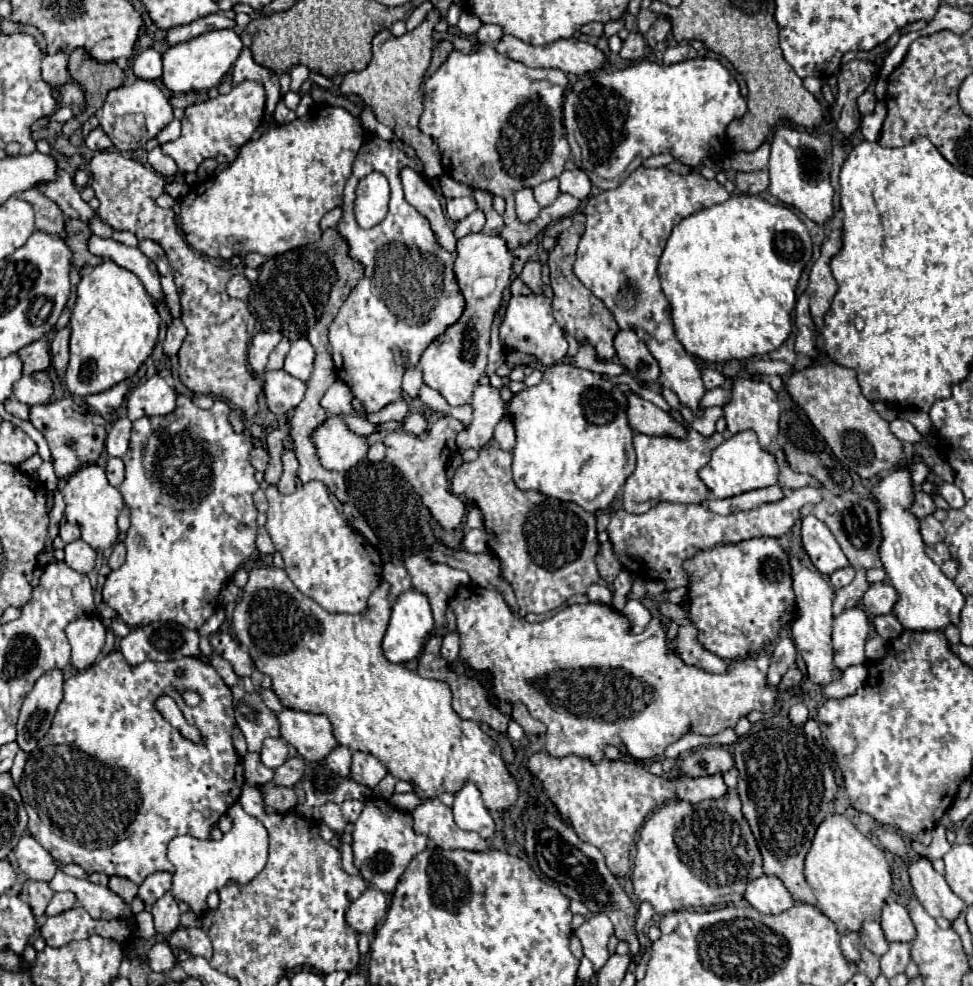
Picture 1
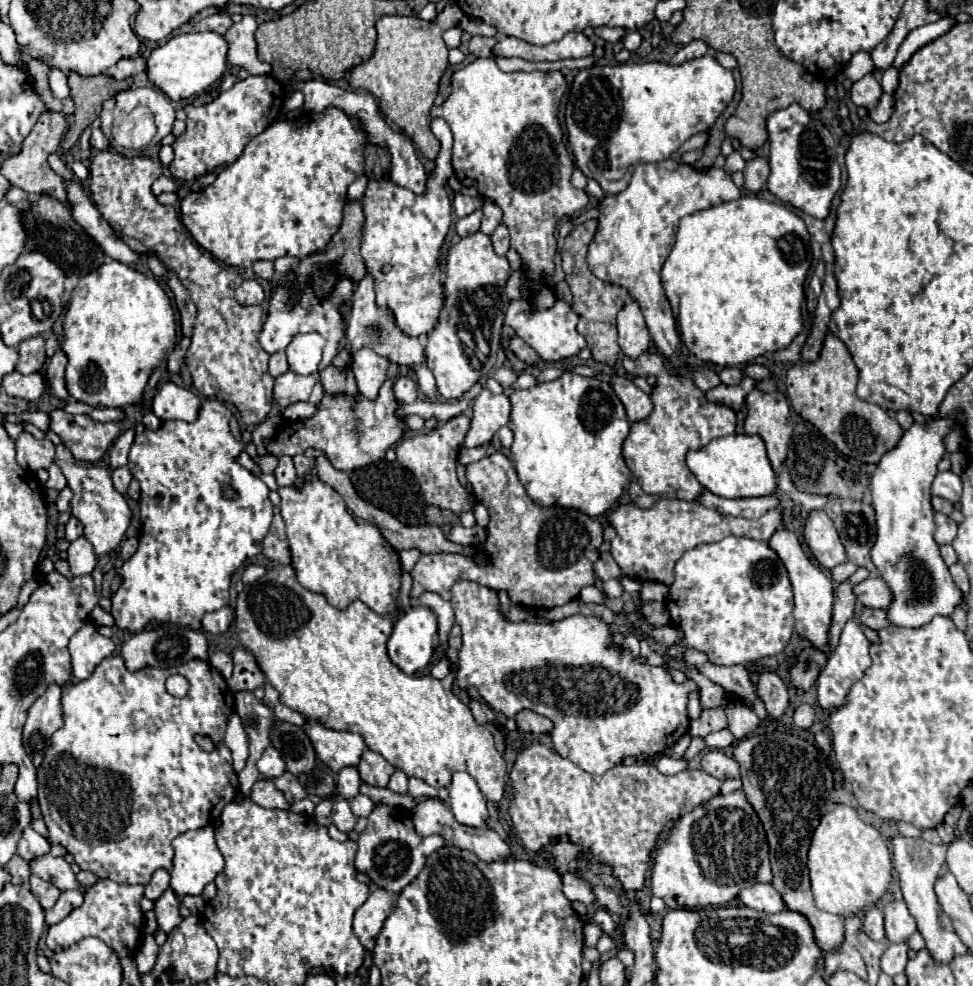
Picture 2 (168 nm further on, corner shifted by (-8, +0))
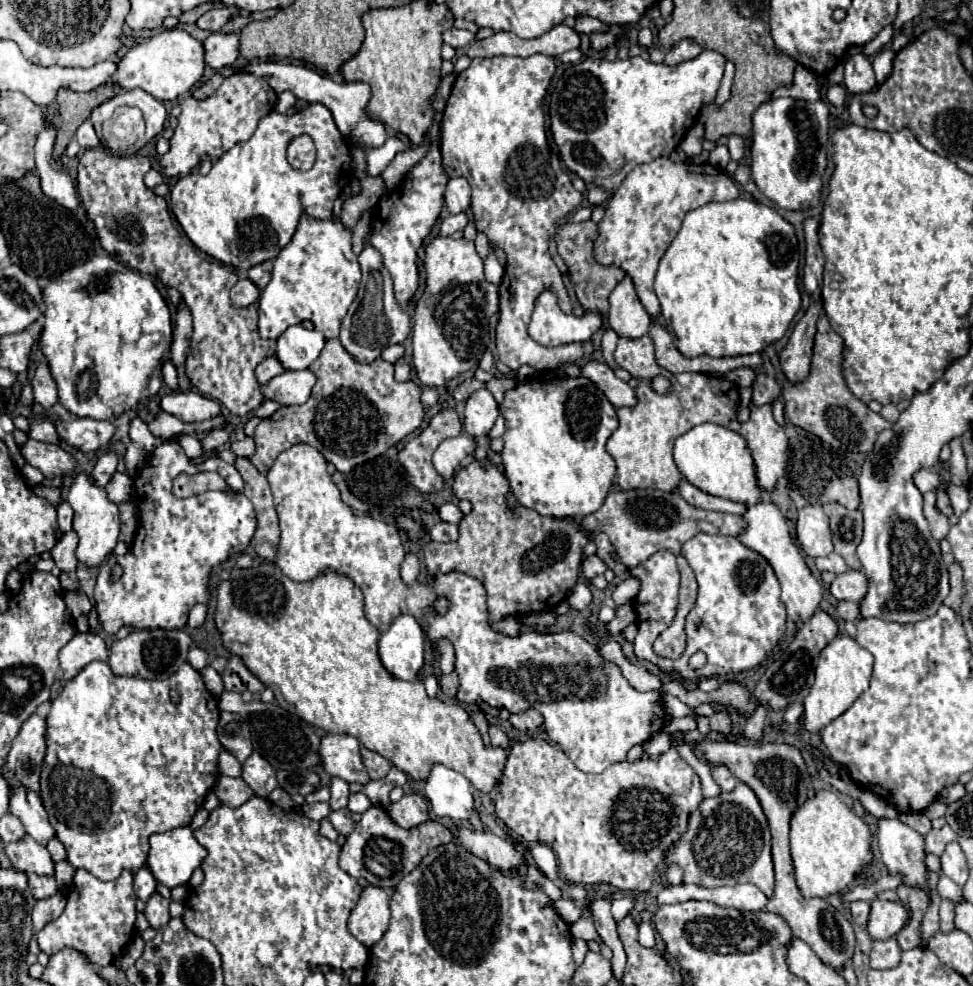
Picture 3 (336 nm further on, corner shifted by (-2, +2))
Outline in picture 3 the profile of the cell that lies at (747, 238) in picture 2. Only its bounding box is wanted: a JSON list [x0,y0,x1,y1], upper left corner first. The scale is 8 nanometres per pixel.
[654,198,801,358]

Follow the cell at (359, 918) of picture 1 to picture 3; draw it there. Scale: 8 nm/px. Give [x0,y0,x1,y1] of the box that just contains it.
[348,886,390,948]

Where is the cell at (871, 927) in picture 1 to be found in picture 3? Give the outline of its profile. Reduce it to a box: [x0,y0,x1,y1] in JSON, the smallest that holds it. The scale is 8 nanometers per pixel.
[850,902,870,926]

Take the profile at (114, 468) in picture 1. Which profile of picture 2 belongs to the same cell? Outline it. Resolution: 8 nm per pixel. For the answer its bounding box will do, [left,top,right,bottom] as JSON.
[112,466,132,494]

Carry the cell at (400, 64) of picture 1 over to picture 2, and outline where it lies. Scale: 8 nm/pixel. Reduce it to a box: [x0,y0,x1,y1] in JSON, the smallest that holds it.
[348,6,464,160]

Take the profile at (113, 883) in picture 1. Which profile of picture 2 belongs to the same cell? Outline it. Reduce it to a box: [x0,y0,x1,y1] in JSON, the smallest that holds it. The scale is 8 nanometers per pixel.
[46,880,144,958]

